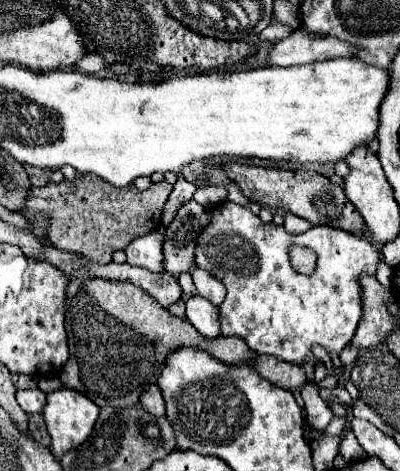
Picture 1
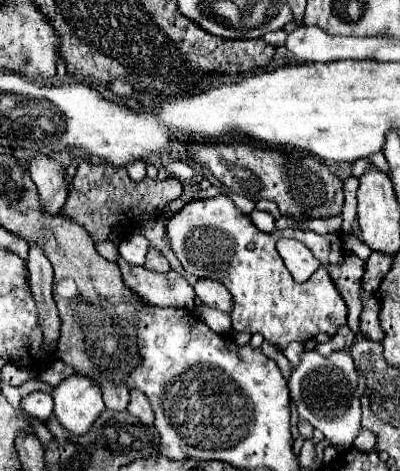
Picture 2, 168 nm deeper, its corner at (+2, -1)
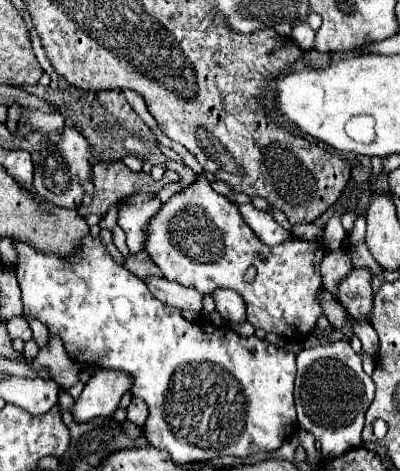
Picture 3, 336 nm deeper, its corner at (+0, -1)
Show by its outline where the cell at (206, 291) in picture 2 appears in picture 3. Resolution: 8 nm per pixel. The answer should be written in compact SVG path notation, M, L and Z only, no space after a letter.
M215 289L211 293L215 301L215 311L229 323L245 321L245 303L243 299L231 289Z

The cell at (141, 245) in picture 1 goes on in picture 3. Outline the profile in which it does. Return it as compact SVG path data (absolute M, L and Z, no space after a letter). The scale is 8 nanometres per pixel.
M135 195L119 205L119 227L127 233L129 255L135 255L145 249L147 227L155 213L161 209L159 197Z

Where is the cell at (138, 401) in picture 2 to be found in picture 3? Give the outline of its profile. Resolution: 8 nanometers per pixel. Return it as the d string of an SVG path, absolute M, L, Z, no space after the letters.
M133 399L131 405L127 407L127 419L131 423L135 423L137 427L143 427L145 425L147 415L149 415L149 409L147 409L147 405L141 399Z

